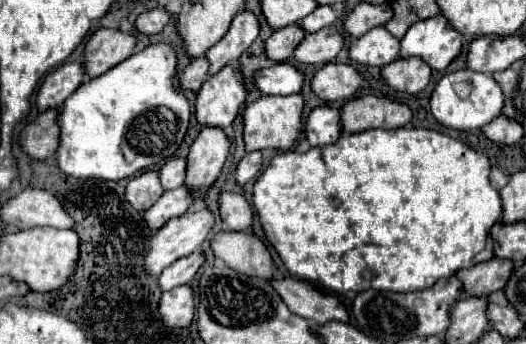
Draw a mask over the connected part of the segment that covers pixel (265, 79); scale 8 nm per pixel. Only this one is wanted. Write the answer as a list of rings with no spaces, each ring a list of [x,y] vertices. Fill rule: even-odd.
[[[276,63],[256,71],[254,85],[262,95],[292,95],[300,93],[302,79],[304,75],[296,67],[288,63]]]

